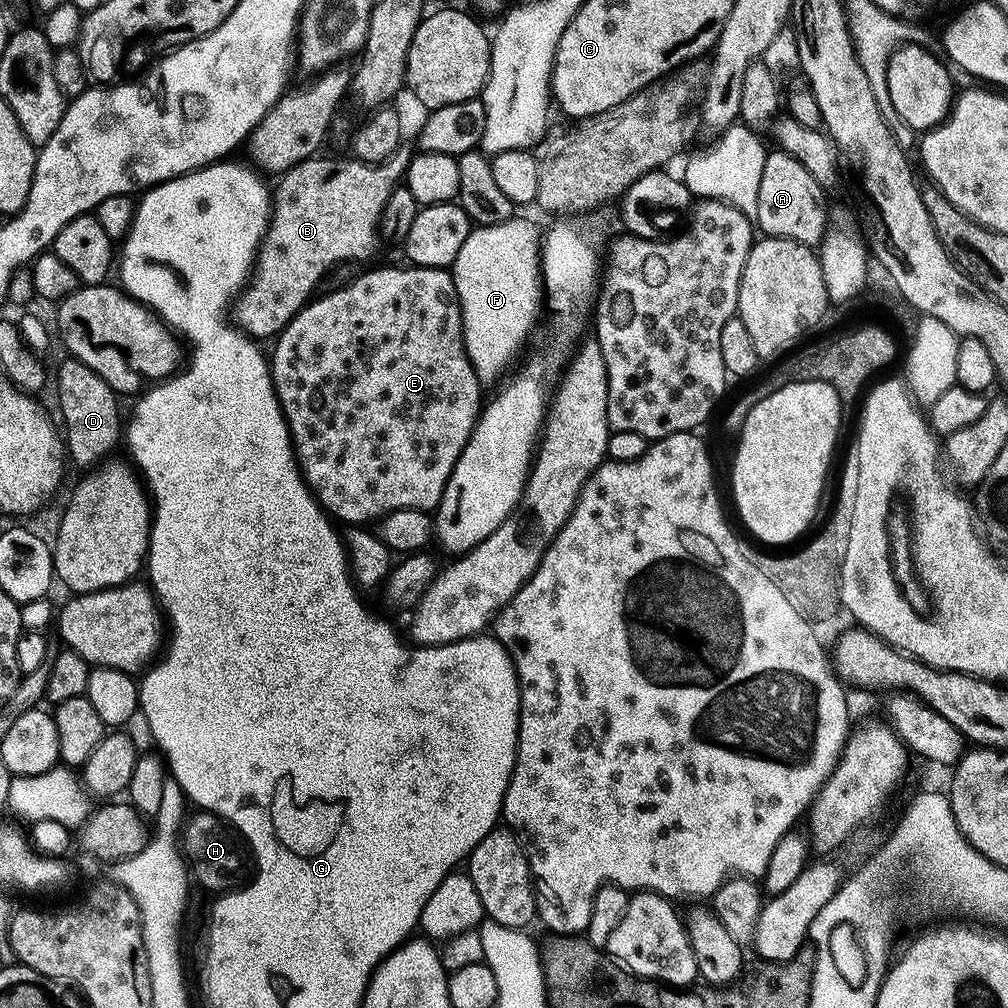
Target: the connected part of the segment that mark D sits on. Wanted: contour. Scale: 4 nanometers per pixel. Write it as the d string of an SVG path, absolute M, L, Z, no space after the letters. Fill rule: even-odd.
M64 358L61 362L60 369L54 372L54 384L55 380L56 392L60 395L60 416L65 424L62 436L66 441L67 455L71 463L73 460L78 467L84 468L80 470L95 469L113 455L116 443L122 440L122 416L120 420L117 393L101 376L94 374L90 366L71 358Z

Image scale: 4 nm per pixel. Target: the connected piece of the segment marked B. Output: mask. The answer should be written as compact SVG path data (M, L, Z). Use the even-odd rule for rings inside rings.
M401 146L387 160L378 164L366 164L355 158L313 158L298 162L277 179L280 181L277 182L276 188L274 184L272 192L272 214L264 238L260 241L260 251L256 253L252 275L234 300L235 323L247 335L253 338L279 336L280 331L296 317L297 312L309 303L310 297L317 291L315 288L319 286L320 279L331 268L336 268L347 260L368 260L375 254L380 215L384 213L392 189L397 187L413 155L413 149Z

